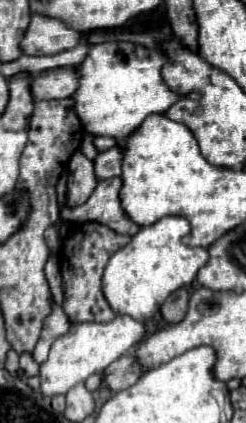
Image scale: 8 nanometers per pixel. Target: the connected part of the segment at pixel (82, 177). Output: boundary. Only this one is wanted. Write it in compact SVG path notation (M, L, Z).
M76 151L68 163L68 205L84 203L98 185L94 173L94 161L90 161L82 151Z

